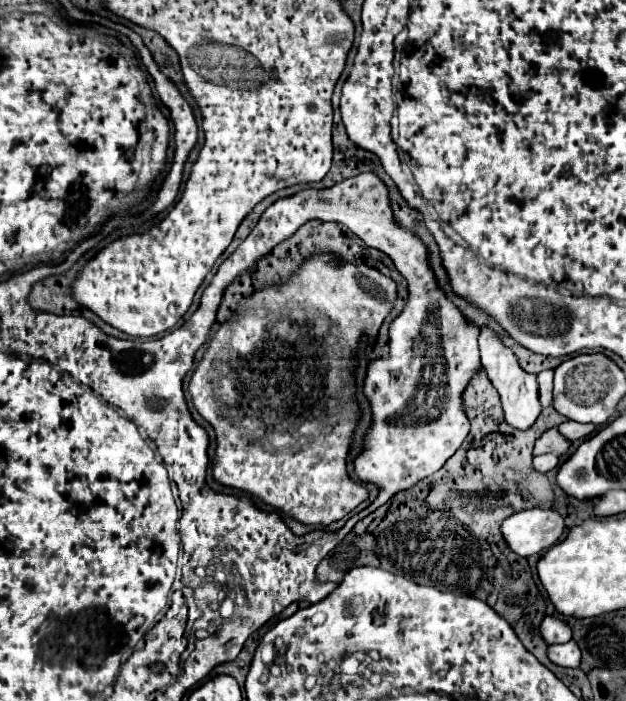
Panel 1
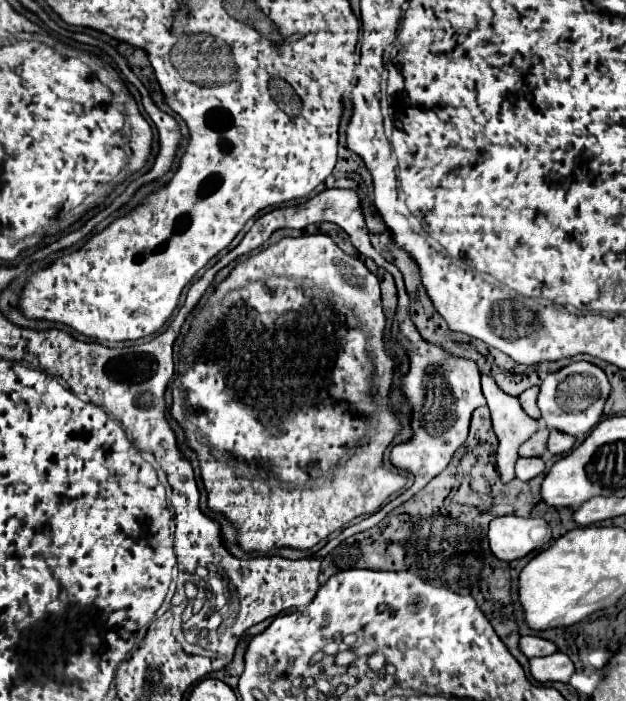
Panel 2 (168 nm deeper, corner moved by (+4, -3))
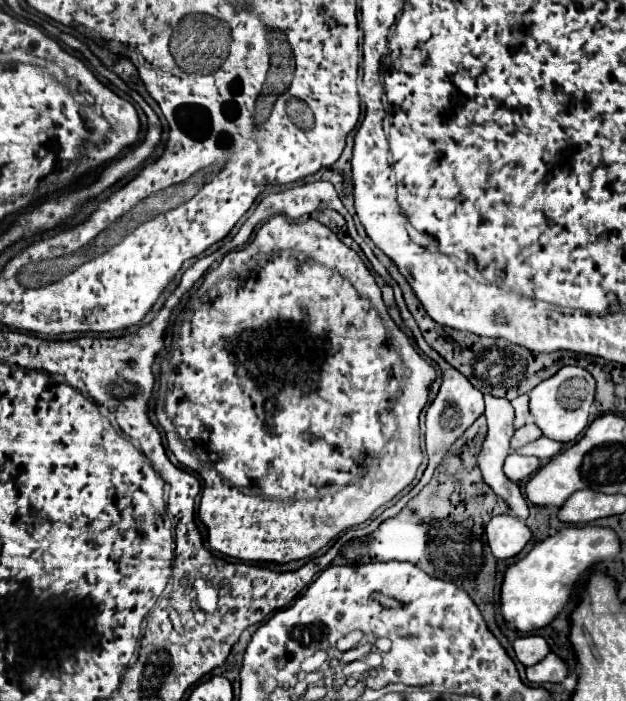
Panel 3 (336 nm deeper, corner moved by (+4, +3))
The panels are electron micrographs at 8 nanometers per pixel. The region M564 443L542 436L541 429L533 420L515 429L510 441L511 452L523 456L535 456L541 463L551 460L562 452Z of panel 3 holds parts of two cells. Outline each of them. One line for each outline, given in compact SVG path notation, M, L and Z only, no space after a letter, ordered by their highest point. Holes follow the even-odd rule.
M533 420L528 421L528 423L521 426L521 428L515 429L513 437L510 441L511 452L516 452L521 449L526 444L530 444L535 440L541 438L542 432Z
M541 435L541 438L530 444L526 444L526 446L523 446L515 453L523 456L535 456L535 458L538 458L543 463L557 456L559 452L562 452L563 445L564 443L559 443L556 440L551 440Z

